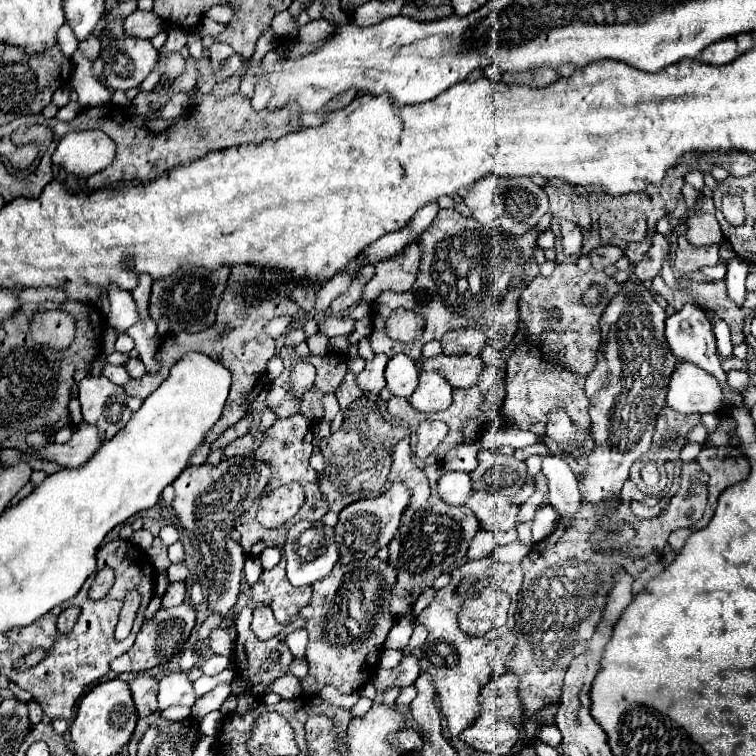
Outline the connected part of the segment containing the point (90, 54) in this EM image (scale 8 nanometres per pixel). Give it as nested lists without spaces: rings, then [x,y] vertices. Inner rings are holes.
[[[89,35],[87,39],[83,39],[79,43],[79,51],[89,59],[89,61],[95,61],[99,57],[99,39],[95,35]]]

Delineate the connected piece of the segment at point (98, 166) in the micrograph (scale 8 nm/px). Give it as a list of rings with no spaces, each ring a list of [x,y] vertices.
[[[79,131],[69,133],[59,141],[53,153],[53,165],[61,167],[75,179],[87,179],[105,169],[113,157],[115,143],[111,143],[109,135],[101,131]]]

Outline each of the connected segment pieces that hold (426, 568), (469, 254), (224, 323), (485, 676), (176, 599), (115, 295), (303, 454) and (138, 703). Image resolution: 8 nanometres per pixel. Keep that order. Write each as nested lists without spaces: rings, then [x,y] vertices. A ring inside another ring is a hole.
[[[439,463],[427,465],[425,475],[431,483],[431,497],[421,509],[405,509],[401,515],[401,525],[397,535],[389,543],[389,565],[397,571],[397,583],[391,589],[391,613],[395,617],[405,617],[413,613],[413,605],[421,591],[433,585],[433,581],[451,565],[461,561],[469,549],[469,541],[479,531],[479,523],[467,507],[453,507],[439,499],[435,485],[443,475],[443,467]]]
[[[441,209],[435,221],[417,239],[423,253],[421,253],[417,281],[413,283],[413,287],[405,293],[387,291],[379,295],[375,303],[371,303],[371,315],[373,315],[373,333],[369,335],[371,349],[375,353],[385,353],[387,357],[405,353],[413,361],[419,361],[421,349],[427,341],[443,339],[443,335],[451,329],[479,327],[487,335],[487,341],[481,351],[484,367],[495,366],[506,379],[506,363],[501,357],[501,351],[511,345],[517,333],[519,325],[517,301],[521,289],[539,273],[539,267],[531,251],[537,241],[537,235],[549,229],[549,221],[551,217],[543,217],[533,229],[527,231],[527,235],[517,237],[503,231],[487,231],[487,227],[479,227],[475,219],[463,217],[455,209]],[[397,307],[411,309],[425,317],[427,325],[419,341],[411,345],[401,345],[399,341],[389,341],[389,337],[385,335],[385,321],[389,313]]]
[[[235,265],[235,267],[231,267],[227,289],[223,293],[223,299],[221,299],[219,311],[217,311],[217,323],[203,333],[177,333],[177,335],[165,337],[161,341],[157,353],[155,353],[155,359],[161,365],[159,371],[157,373],[145,373],[139,379],[129,379],[123,385],[125,393],[145,399],[167,379],[169,369],[185,353],[197,351],[197,353],[209,355],[211,359],[223,363],[233,375],[233,383],[231,383],[227,403],[223,407],[223,415],[215,423],[215,427],[211,427],[209,435],[205,437],[205,443],[213,443],[225,429],[229,429],[231,425],[235,425],[237,421],[241,421],[247,415],[249,405],[247,405],[245,397],[259,383],[259,379],[265,375],[267,361],[275,355],[275,339],[271,339],[263,333],[263,325],[267,321],[271,321],[275,315],[293,315],[295,321],[305,319],[305,313],[301,313],[301,309],[297,309],[295,301],[289,297],[287,287],[289,287],[291,279],[293,279],[291,271],[285,271],[285,269],[257,267],[257,265]]]
[[[455,571],[451,583],[439,589],[435,599],[417,615],[417,623],[425,625],[429,635],[423,645],[411,649],[411,655],[419,659],[421,673],[427,673],[435,683],[439,707],[453,737],[457,737],[475,721],[475,717],[479,715],[479,691],[491,681],[491,677],[503,673],[505,659],[515,645],[515,631],[507,629],[511,625],[491,629],[483,637],[469,637],[459,629],[457,611],[461,607],[461,601],[457,599],[457,587],[463,579],[465,577]]]
[[[185,581],[169,583],[167,593],[163,595],[163,607],[173,607],[173,605],[183,603],[183,599],[185,599],[185,591],[187,591],[187,583],[185,583]]]
[[[111,285],[109,287],[109,303],[111,303],[109,325],[115,331],[127,329],[133,323],[137,323],[137,307],[135,307],[135,301],[131,299],[131,293],[129,291],[123,291],[123,289]]]
[[[295,414],[289,419],[277,419],[273,423],[273,427],[263,433],[263,439],[259,441],[259,445],[253,451],[253,459],[263,461],[271,467],[271,481],[267,483],[267,487],[281,487],[287,485],[291,481],[299,481],[305,489],[307,495],[307,503],[301,507],[301,511],[295,515],[295,521],[321,521],[321,517],[329,511],[325,499],[321,499],[319,495],[319,487],[317,487],[317,471],[311,469],[309,465],[309,457],[311,457],[311,445],[303,441],[305,433],[311,429],[311,423],[301,414]]]
[[[139,675],[129,683],[129,687],[131,687],[133,703],[135,703],[135,709],[137,709],[139,717],[147,717],[147,715],[157,711],[157,703],[155,703],[157,681],[153,677]]]

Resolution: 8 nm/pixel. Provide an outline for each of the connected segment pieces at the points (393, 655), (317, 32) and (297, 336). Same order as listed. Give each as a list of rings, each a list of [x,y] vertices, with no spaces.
[[[385,649],[381,653],[381,659],[379,659],[379,667],[381,669],[393,669],[397,665],[397,661],[401,661],[401,653],[399,651],[393,651],[393,649]]]
[[[320,18],[301,27],[298,40],[308,44],[317,43],[331,36],[334,33],[334,30],[335,28],[333,25],[323,18]]]
[[[297,327],[297,329],[291,329],[291,331],[287,331],[287,335],[285,335],[285,345],[289,345],[289,347],[295,347],[295,345],[299,345],[299,343],[303,343],[305,341],[305,331],[301,329],[301,327]]]

